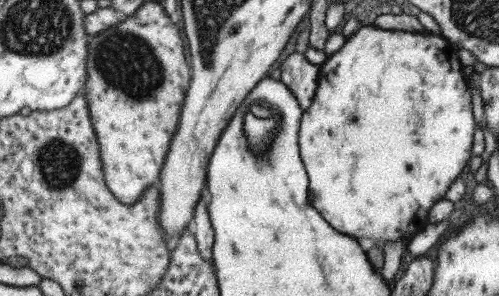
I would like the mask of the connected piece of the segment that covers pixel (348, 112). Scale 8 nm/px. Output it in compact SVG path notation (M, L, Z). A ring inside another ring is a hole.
M362 25L354 32L344 45L332 55L328 55L320 67L320 75L313 104L303 112L299 130L300 156L309 179L311 204L317 212L339 233L355 237L355 239L369 238L379 247L386 242L410 242L421 228L428 224L428 214L435 202L445 197L449 186L455 182L471 161L471 147L477 123L473 115L472 94L467 79L463 73L463 64L457 57L458 49L454 44L441 35L405 32L404 30L385 30L373 25Z

